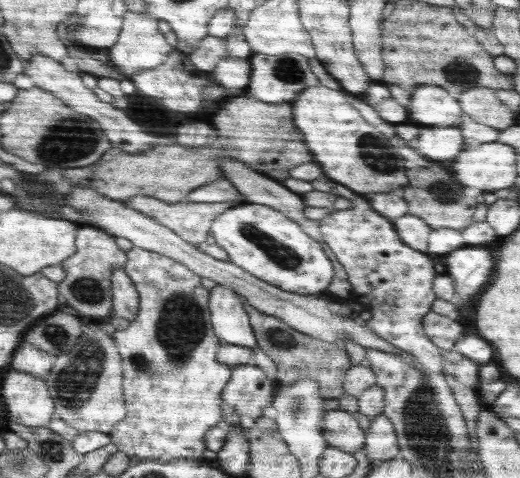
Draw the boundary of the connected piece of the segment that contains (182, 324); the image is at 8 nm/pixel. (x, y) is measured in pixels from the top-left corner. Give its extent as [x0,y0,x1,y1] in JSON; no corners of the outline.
[109,246,231,462]

